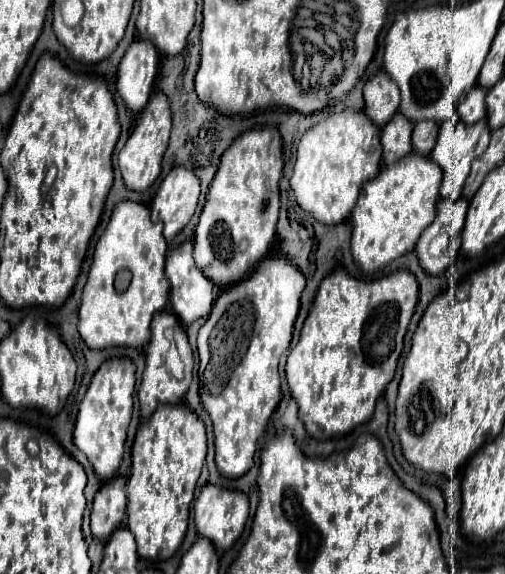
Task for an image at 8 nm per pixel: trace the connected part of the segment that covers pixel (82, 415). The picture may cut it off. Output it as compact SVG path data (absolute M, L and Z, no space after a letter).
M111 358L101 364L95 372L89 390L79 406L73 442L87 456L95 474L105 482L111 480L123 460L127 426L133 412L133 390L135 390L135 364L129 358Z

